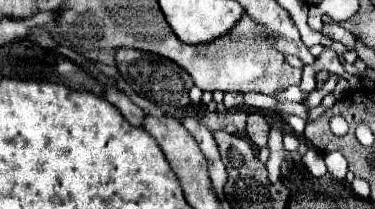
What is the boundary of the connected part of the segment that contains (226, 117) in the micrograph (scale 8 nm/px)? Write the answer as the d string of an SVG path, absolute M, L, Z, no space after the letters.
M227 110L225 114L209 114L209 116L203 116L203 124L209 128L209 130L225 130L229 134L241 134L245 132L245 120L247 120L247 114L245 112L233 112L233 110Z

